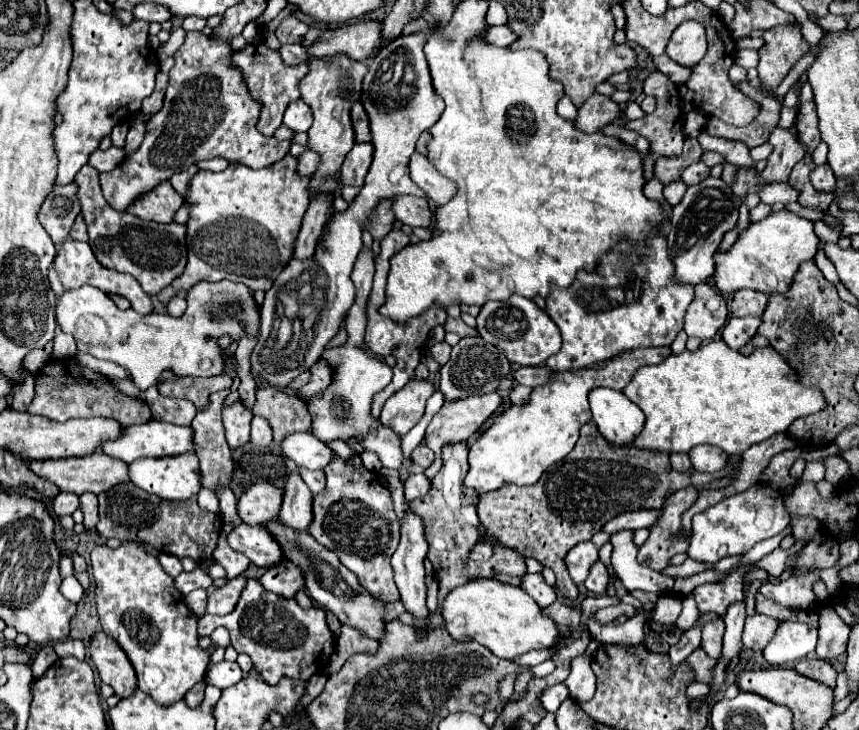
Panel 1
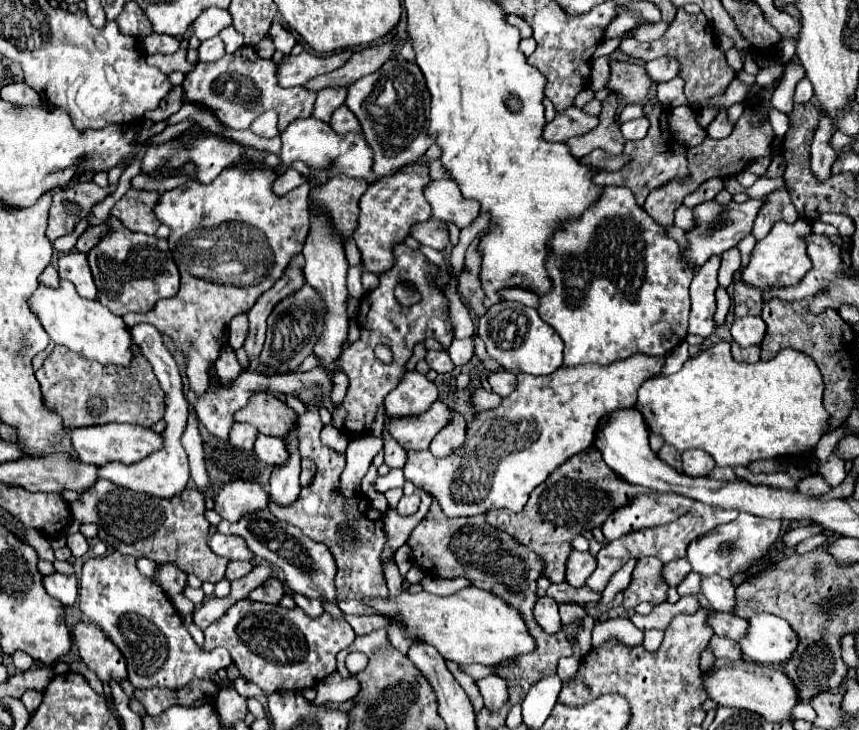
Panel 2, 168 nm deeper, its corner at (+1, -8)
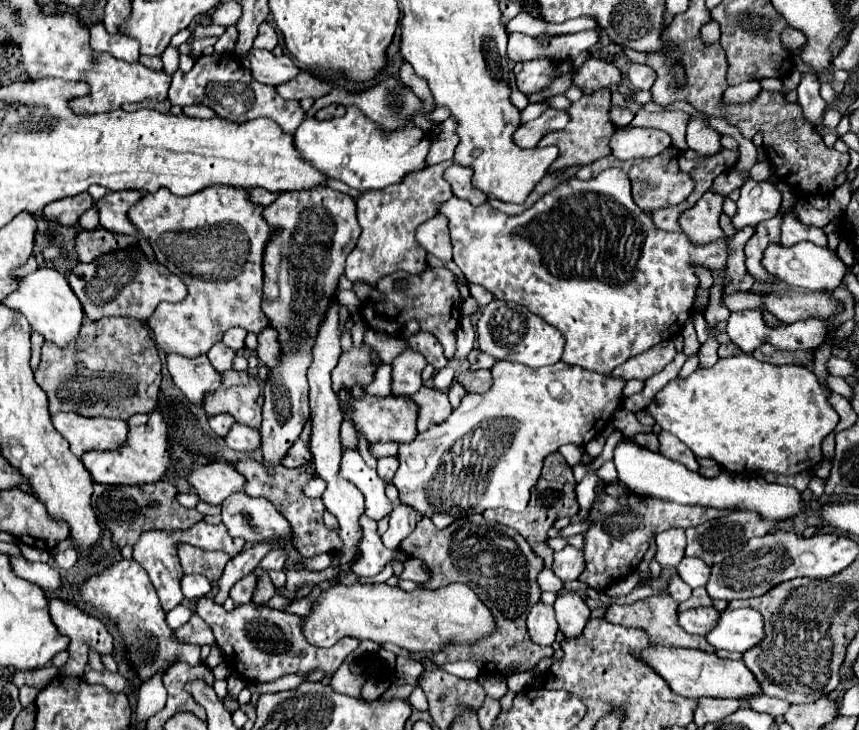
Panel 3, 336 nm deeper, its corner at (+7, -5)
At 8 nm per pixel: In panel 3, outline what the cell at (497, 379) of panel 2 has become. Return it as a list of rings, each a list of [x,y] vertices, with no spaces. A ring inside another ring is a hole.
[[[467,370],[457,376],[457,382],[465,386],[467,392],[485,392],[493,382],[491,370]]]

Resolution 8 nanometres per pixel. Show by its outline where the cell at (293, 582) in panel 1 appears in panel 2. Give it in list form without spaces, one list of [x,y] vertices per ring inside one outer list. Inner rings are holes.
[[[271,577],[267,583],[259,585],[255,591],[251,591],[247,595],[247,599],[251,599],[251,601],[273,603],[273,605],[277,605],[281,597],[283,597],[283,585],[281,585],[281,581],[277,577]]]

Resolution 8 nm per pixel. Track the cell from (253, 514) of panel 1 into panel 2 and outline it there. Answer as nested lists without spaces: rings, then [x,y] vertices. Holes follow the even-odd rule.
[[[237,479],[237,481],[225,483],[217,491],[217,495],[215,495],[215,511],[223,519],[235,523],[243,515],[267,507],[267,499],[269,499],[269,495],[259,483]]]

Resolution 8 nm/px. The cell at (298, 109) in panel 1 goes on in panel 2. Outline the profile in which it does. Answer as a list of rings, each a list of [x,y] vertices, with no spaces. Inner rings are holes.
[[[307,117],[307,119],[299,119],[291,123],[291,127],[287,127],[281,133],[281,141],[283,141],[283,147],[281,147],[279,157],[281,157],[283,169],[289,169],[293,161],[303,161],[309,167],[329,171],[333,175],[347,175],[353,179],[363,179],[369,185],[379,179],[373,173],[373,151],[367,145],[363,133],[339,135],[329,127],[329,123],[323,123],[315,117]]]

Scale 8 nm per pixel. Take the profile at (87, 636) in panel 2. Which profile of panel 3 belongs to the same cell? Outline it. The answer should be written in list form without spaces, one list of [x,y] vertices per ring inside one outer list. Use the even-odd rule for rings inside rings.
[[[51,600],[49,602],[49,614],[51,614],[51,620],[57,626],[57,630],[61,634],[69,636],[69,640],[71,640],[71,644],[69,644],[69,660],[61,668],[61,674],[63,676],[83,678],[85,668],[89,664],[89,650],[97,650],[99,654],[113,654],[113,638],[111,638],[111,634],[107,632],[105,624],[99,618],[89,616],[89,614],[81,612],[79,608],[75,608],[71,604],[65,604],[61,600]]]

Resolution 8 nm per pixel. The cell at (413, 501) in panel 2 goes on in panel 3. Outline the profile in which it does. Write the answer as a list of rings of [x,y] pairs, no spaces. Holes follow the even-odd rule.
[[[397,504],[389,518],[389,528],[381,536],[383,544],[387,548],[397,548],[403,538],[407,538],[413,532],[413,526],[419,520],[419,512],[415,508],[409,508],[407,504]]]

